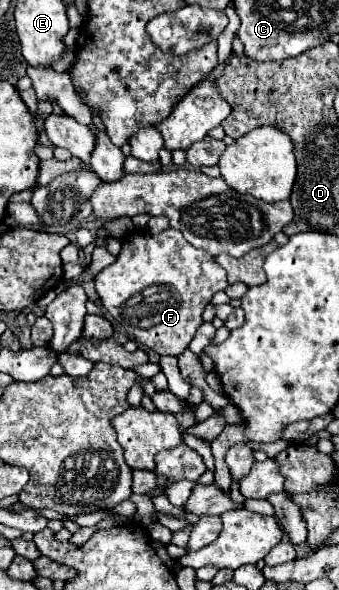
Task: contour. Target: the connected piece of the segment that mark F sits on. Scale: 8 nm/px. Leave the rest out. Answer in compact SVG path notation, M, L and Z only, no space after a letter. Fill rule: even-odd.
M167 229L159 235L147 231L133 233L123 241L121 253L117 255L115 263L101 269L95 277L95 289L107 313L147 349L159 355L175 355L175 357L187 349L197 327L203 323L201 313L205 305L211 301L211 297L217 291L223 291L225 287L227 287L227 273L215 263L215 257L211 257L203 249L195 249L193 245L189 245L183 239L183 235L175 229Z

